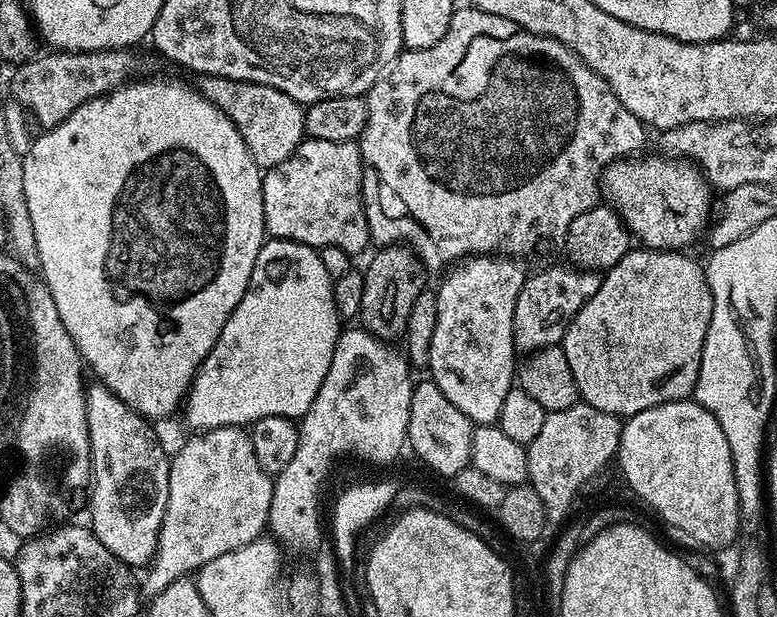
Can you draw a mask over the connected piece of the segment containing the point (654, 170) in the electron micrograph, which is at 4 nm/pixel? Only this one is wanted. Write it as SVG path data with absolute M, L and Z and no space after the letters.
M663 154L655 155L613 162L600 177L600 194L611 207L615 208L617 216L624 221L629 233L635 239L637 236L640 239L637 241L643 247L684 250L700 231L701 235L709 227L710 215L708 216L708 211L712 208L714 192L708 181L704 179L703 172L695 164L679 158L669 158Z

